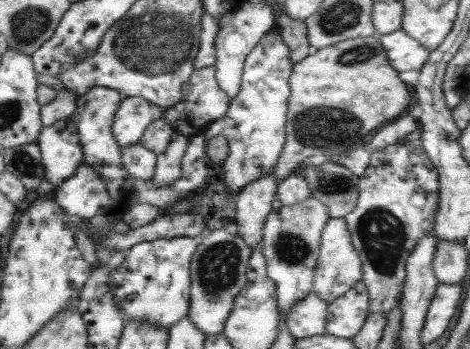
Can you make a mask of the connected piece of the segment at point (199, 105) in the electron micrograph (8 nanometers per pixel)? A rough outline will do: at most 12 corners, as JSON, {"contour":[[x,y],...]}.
{"contour":[[213,65],[193,69],[187,97],[162,110],[187,138],[226,113]]}

